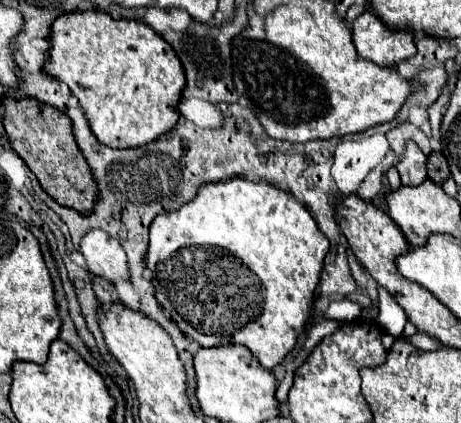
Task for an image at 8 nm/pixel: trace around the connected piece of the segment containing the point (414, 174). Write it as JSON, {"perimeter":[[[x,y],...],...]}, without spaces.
{"perimeter":[[[413,140],[405,144],[405,154],[399,160],[397,170],[405,186],[421,184],[427,178],[427,156],[419,150],[419,146]]]}

